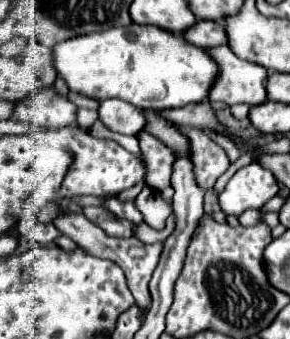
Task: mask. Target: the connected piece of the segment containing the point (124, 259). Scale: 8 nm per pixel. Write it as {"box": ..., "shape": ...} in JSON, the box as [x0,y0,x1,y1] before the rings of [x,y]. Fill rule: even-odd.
{"box":[54,210,162,310],"shape":[[[80,210],[72,212],[72,214],[62,214],[60,218],[54,220],[54,226],[64,236],[72,238],[80,248],[90,252],[92,256],[108,258],[108,260],[116,262],[126,274],[126,282],[128,282],[128,288],[130,288],[136,304],[144,304],[144,310],[148,310],[148,282],[150,282],[152,272],[158,264],[158,258],[160,258],[160,252],[162,252],[162,242],[156,244],[156,246],[146,246],[136,238],[112,238],[106,232],[100,232],[100,228],[96,228],[96,224],[86,220],[86,216]]]}

